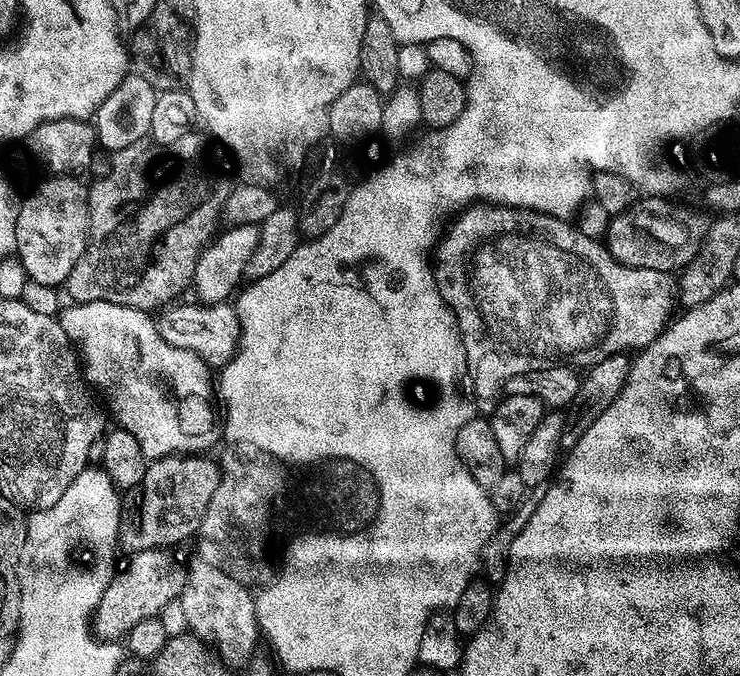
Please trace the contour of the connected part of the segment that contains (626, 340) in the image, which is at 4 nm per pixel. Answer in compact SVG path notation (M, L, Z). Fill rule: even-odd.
M481 202L465 208L451 221L451 224L452 229L449 232L447 229L446 235L439 241L438 247L435 249L434 271L442 298L448 304L451 312L456 315L456 324L460 328L460 337L466 350L471 391L481 401L483 401L482 399L493 399L492 401L495 401L501 395L503 381L527 372L542 370L543 368L555 368L565 362L572 366L581 366L580 364L591 366L611 356L631 353L631 348L643 350L663 334L666 325L673 319L674 313L677 311L675 308L678 307L678 280L673 273L663 272L662 270L631 268L622 262L618 262L608 253L607 247L601 241L586 238L586 234L582 234L579 227L572 225L571 228L568 225L571 223L567 219L547 216L527 208L505 208Z

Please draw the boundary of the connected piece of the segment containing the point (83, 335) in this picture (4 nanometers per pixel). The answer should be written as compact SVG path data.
M111 298L85 304L72 302L69 305L69 308L64 306L59 309L58 319L62 330L66 330L82 357L84 378L97 393L104 392L108 399L107 411L116 412L115 423L134 434L138 446L142 446L145 460L151 462L163 456L204 454L209 451L207 448L222 440L218 404L212 401L214 376L208 363L197 352L170 346L170 342L166 342L166 338L162 338L156 329L156 320L149 313L125 304L115 304Z

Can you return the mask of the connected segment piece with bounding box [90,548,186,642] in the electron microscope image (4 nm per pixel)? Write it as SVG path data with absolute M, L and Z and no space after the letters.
M162 548L131 553L132 561L112 577L90 617L90 628L97 640L123 641L134 626L144 619L159 617L168 602L180 597L186 583L186 568L172 554Z

